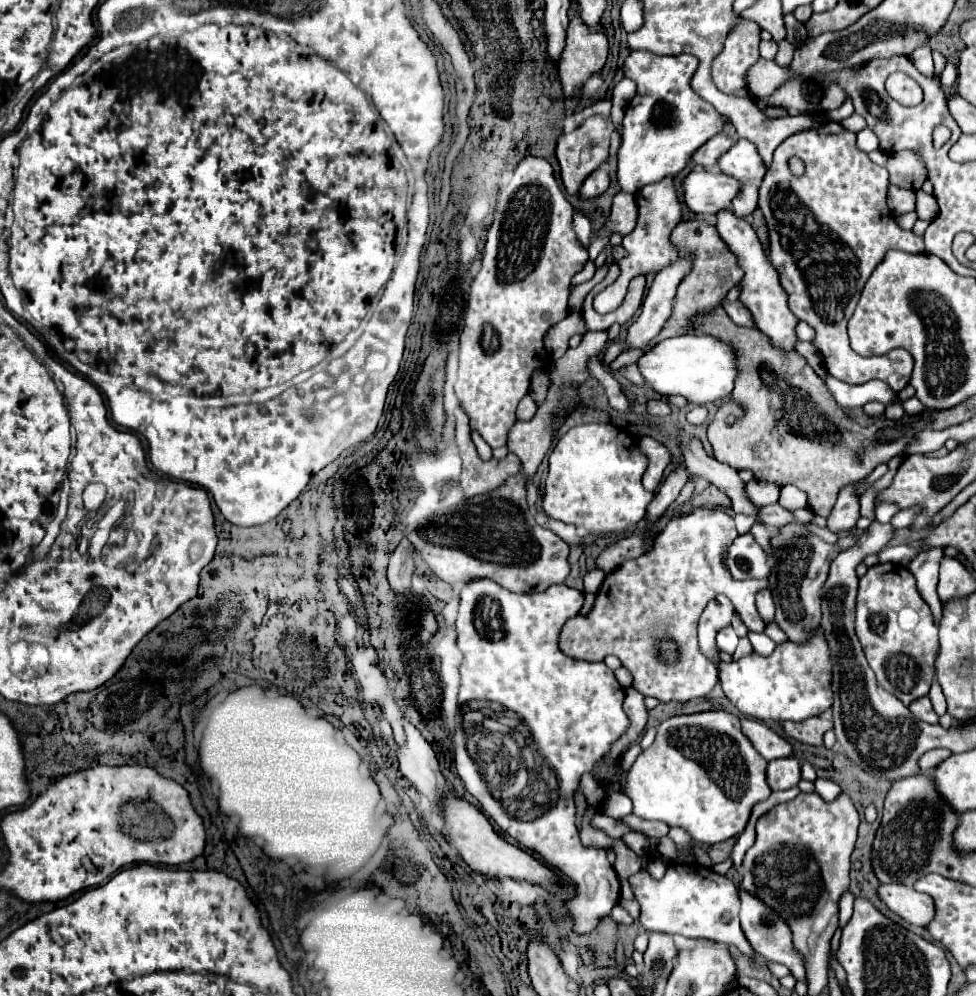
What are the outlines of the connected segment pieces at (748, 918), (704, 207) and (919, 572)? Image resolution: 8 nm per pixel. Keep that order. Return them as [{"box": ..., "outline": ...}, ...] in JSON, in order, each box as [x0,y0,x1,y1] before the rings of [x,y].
[{"box":[739,890,805,980],"outline":[[[741,890],[741,912],[739,912],[739,918],[741,918],[741,928],[751,944],[751,948],[763,956],[765,960],[769,962],[779,962],[779,964],[785,964],[791,974],[799,980],[805,980],[805,968],[803,968],[803,960],[801,956],[795,952],[793,948],[793,942],[791,942],[791,930],[789,926],[773,912],[769,910],[759,898],[755,898],[753,894],[747,894]]]},{"box":[683,170,741,214],"outline":[[[693,170],[683,180],[683,202],[693,214],[715,214],[731,206],[733,196],[739,192],[741,182],[709,170]]]},{"box":[907,548,943,624],"outline":[[[931,548],[927,552],[921,552],[917,558],[913,558],[907,564],[907,570],[917,580],[917,590],[921,594],[921,598],[931,608],[935,624],[939,624],[939,618],[943,616],[943,608],[941,608],[941,602],[939,602],[937,590],[935,590],[937,588],[937,572],[939,572],[941,558],[943,558],[943,550],[941,548]]]}]

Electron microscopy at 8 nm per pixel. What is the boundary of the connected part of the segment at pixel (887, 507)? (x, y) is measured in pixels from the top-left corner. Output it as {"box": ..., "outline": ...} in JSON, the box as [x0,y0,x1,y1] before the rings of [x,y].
{"box":[875,504,899,523],"outline":[[[879,504],[875,507],[875,517],[881,523],[889,522],[898,512],[899,508],[895,504]]]}

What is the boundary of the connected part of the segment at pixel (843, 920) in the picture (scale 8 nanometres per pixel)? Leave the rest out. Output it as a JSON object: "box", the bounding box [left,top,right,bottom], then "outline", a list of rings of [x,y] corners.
{"box":[839,892,853,930],"outline":[[[845,892],[843,894],[843,898],[841,898],[841,902],[839,902],[839,910],[841,910],[841,916],[839,916],[839,928],[843,930],[845,928],[845,924],[849,922],[849,918],[851,918],[851,914],[853,914],[853,894],[851,892]]]}

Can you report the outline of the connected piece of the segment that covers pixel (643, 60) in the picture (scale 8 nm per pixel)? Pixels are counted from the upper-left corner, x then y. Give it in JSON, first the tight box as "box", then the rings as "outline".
{"box":[617,50,729,194],"outline":[[[633,50],[627,56],[623,72],[637,84],[637,94],[625,110],[621,148],[617,152],[617,180],[623,192],[637,194],[647,184],[679,174],[691,154],[711,136],[719,134],[725,120],[729,120],[691,90],[691,78],[698,64],[698,59],[691,54],[657,56],[647,50]]]}

